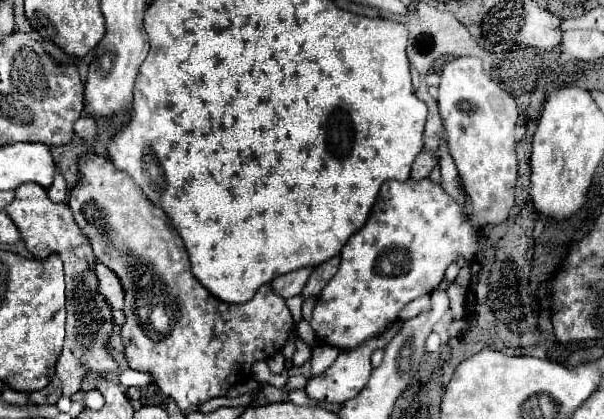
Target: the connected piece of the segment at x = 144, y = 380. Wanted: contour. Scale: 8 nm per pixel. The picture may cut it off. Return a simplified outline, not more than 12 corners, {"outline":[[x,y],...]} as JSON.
{"outline":[[132,369],[120,373],[120,383],[126,387],[144,387],[152,381],[148,373]]}

